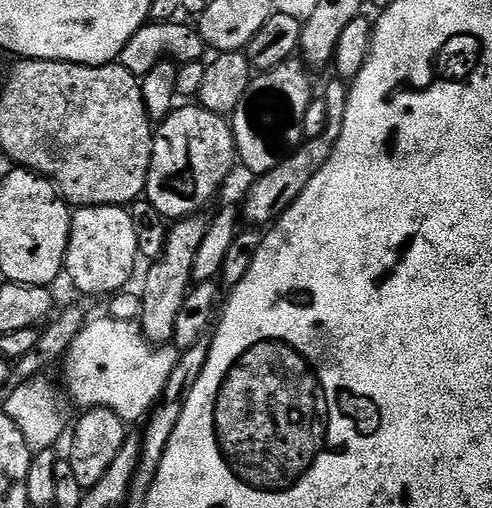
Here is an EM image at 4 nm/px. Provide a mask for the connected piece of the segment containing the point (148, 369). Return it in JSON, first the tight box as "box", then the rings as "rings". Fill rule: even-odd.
{"box":[62,315,180,422],"rings":[[[104,315],[103,320],[88,319],[77,338],[71,344],[62,361],[63,380],[67,383],[67,392],[80,404],[80,409],[108,408],[113,410],[122,420],[134,422],[142,421],[151,409],[163,399],[163,391],[173,374],[177,370],[180,349],[174,346],[156,346],[148,342],[142,328],[133,320],[115,320]]]}

